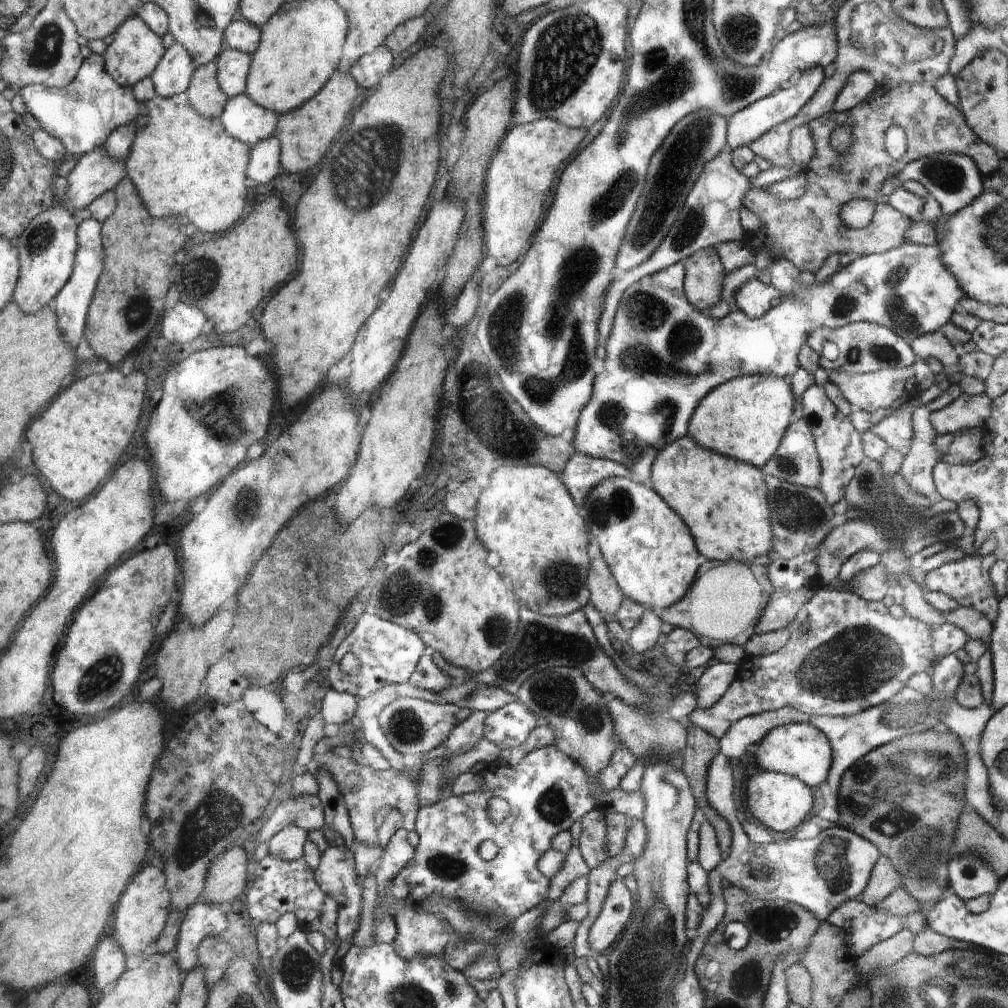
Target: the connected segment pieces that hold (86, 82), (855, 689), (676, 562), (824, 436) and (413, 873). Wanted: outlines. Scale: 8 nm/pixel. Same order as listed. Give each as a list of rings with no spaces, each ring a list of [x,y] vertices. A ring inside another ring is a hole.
[[[92,53],[92,55],[89,58],[84,59],[84,62],[79,72],[79,76],[76,77],[76,80],[70,86],[64,88],[50,88],[46,85],[30,85],[21,89],[20,94],[23,96],[24,102],[26,102],[28,111],[30,111],[31,114],[40,122],[40,126],[42,126],[42,128],[46,129],[48,132],[51,132],[53,135],[56,135],[56,138],[59,138],[60,140],[64,141],[64,144],[66,144],[66,146],[68,147],[69,156],[72,156],[72,154],[78,154],[78,156],[82,156],[83,154],[86,154],[87,152],[90,152],[95,148],[102,147],[105,143],[105,140],[110,136],[110,134],[112,134],[112,131],[114,129],[117,129],[119,126],[133,122],[136,116],[138,116],[141,105],[140,102],[136,100],[136,97],[134,96],[131,87],[120,86],[106,72],[105,58],[103,57],[103,55],[99,55],[98,53]]]
[[[819,587],[811,593],[808,602],[796,606],[794,615],[790,624],[793,631],[788,642],[780,650],[759,658],[746,655],[737,664],[736,678],[724,696],[709,709],[696,708],[686,716],[684,723],[690,722],[716,738],[722,738],[728,728],[741,718],[777,711],[784,707],[794,707],[816,716],[855,715],[890,701],[907,685],[912,676],[916,673],[931,674],[938,662],[935,662],[933,655],[930,628],[924,622],[908,615],[892,618],[882,601],[868,601],[852,591]]]
[[[607,478],[587,493],[580,514],[588,522],[623,593],[659,616],[688,594],[698,568],[702,568],[700,564],[707,561],[698,552],[688,525],[657,491],[642,482]]]
[[[811,384],[802,395],[801,402],[803,417],[808,422],[815,435],[815,446],[823,465],[820,490],[831,506],[845,496],[845,490],[852,480],[857,464],[865,457],[861,434],[854,428],[850,417],[844,416],[827,397],[822,386]]]
[[[618,743],[611,764],[603,770],[598,779],[592,779],[588,771],[575,759],[552,744],[524,755],[516,766],[503,765],[494,766],[492,770],[486,769],[482,776],[485,780],[483,791],[463,795],[450,794],[434,804],[422,805],[418,809],[415,822],[419,843],[415,847],[414,856],[396,875],[393,885],[385,892],[389,913],[393,916],[398,907],[420,906],[420,902],[428,895],[436,893],[462,901],[473,913],[483,917],[512,917],[515,920],[517,916],[546,900],[551,880],[537,869],[538,859],[551,847],[552,838],[558,832],[568,830],[576,820],[580,820],[596,807],[591,786],[598,783],[605,791],[618,788],[624,776],[634,768],[636,761],[637,758]],[[490,797],[504,799],[509,804],[508,816],[500,824],[490,818],[487,803]],[[484,840],[492,840],[498,846],[498,853],[489,861],[478,855],[478,846]]]

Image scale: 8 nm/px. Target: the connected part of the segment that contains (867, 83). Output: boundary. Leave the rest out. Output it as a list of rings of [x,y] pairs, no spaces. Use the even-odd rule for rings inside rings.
[[[866,71],[853,72],[838,93],[832,105],[832,111],[839,113],[858,106],[874,90],[875,86],[876,80],[872,73]]]

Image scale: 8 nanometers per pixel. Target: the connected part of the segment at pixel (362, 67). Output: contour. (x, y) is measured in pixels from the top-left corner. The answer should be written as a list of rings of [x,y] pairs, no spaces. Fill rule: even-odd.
[[[384,44],[371,53],[363,55],[364,58],[360,57],[360,62],[356,62],[356,66],[351,66],[348,71],[362,88],[374,88],[386,76],[386,72],[390,70],[394,58],[390,54],[390,49],[384,48]]]

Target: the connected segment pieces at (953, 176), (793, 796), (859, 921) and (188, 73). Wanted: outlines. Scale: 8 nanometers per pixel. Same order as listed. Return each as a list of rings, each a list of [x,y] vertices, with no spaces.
[[[938,153],[932,157],[919,158],[912,161],[900,171],[898,177],[902,181],[919,182],[932,194],[941,206],[942,215],[951,217],[964,209],[982,192],[982,180],[977,164],[967,156],[956,153]]]
[[[759,770],[747,782],[747,801],[750,812],[760,824],[776,832],[788,832],[796,828],[812,810],[812,792],[807,783],[789,774]]]
[[[859,899],[839,904],[827,921],[844,933],[845,946],[856,958],[903,929],[902,916],[889,915]]]
[[[173,43],[150,76],[156,94],[170,98],[184,93],[196,69],[190,53],[181,44]]]

